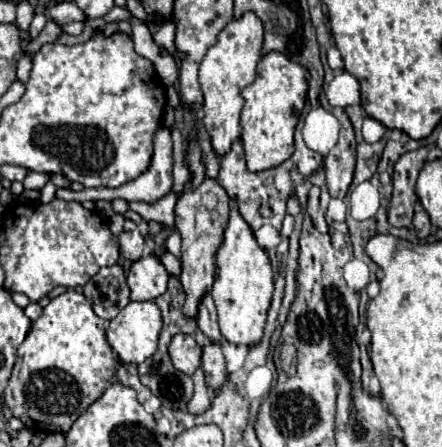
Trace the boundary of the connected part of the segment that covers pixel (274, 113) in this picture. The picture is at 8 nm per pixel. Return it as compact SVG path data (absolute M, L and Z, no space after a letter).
M268 53L258 63L256 81L250 83L244 91L244 109L242 109L242 145L246 153L246 163L250 171L264 171L278 167L294 153L294 129L306 105L308 93L308 71L292 63L282 53Z

